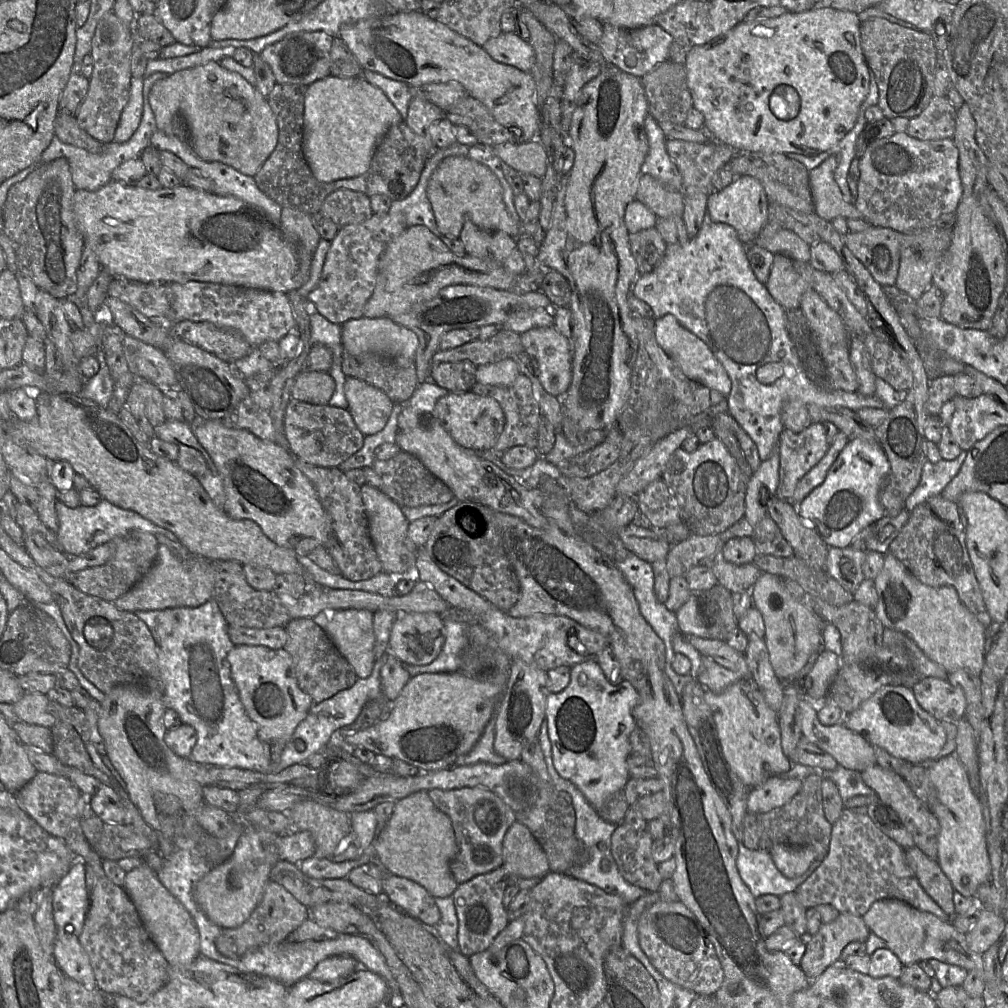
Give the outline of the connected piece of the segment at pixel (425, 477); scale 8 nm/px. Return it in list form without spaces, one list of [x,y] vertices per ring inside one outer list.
[[[401,451],[387,460],[376,459],[372,468],[382,479],[383,492],[400,507],[445,504],[455,497],[445,483],[435,477],[417,457],[408,452]]]

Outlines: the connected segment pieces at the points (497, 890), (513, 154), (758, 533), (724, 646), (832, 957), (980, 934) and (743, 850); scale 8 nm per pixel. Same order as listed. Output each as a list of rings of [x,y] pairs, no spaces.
[[[499,866],[495,870],[475,876],[458,885],[453,894],[453,901],[458,918],[458,951],[470,957],[487,950],[494,939],[508,924],[508,910],[503,906],[504,890],[515,879],[508,871]]]
[[[536,139],[518,144],[505,143],[494,146],[493,150],[502,162],[520,174],[530,174],[541,179],[546,172],[546,152]]]
[[[769,516],[764,517],[757,524],[751,538],[758,555],[773,555],[781,558],[794,556],[793,548],[784,538],[778,525]]]
[[[685,635],[685,637],[702,656],[706,656],[721,666],[739,674],[742,679],[751,680],[744,654],[733,649],[725,641],[694,635]]]
[[[840,913],[838,917],[827,924],[821,924],[817,933],[805,937],[806,951],[802,957],[799,967],[814,980],[819,977],[829,966],[840,961],[842,950],[851,942],[866,943],[870,930],[865,924],[862,916],[852,913]]]
[[[982,909],[975,925],[966,933],[966,941],[969,948],[983,954],[993,944],[999,942],[1006,922],[1001,914]]]
[[[738,842],[736,867],[742,881],[754,897],[772,894],[781,897],[794,892],[815,871],[822,861],[815,859],[802,875],[796,878],[785,877],[775,866],[768,851],[750,850]]]

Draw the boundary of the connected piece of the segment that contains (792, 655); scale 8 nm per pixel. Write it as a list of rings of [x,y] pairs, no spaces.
[[[762,571],[750,589],[752,606],[762,614],[765,626],[765,643],[771,666],[782,681],[795,681],[797,674],[822,649],[823,621],[802,602],[798,601],[776,575]]]

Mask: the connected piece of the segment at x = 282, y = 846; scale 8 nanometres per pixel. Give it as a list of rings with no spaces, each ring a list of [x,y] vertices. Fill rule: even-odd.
[[[308,831],[294,832],[278,840],[278,853],[282,861],[299,867],[308,858],[315,855],[315,840]]]

